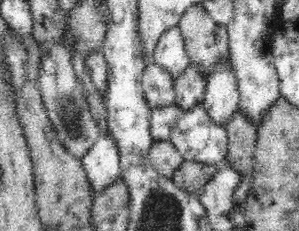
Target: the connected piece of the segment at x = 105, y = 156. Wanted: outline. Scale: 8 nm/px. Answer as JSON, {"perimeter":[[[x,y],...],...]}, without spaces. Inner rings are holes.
{"perimeter":[[[109,130],[102,131],[98,135],[96,142],[88,149],[81,161],[88,175],[88,181],[92,185],[92,196],[109,187],[109,184],[121,176],[120,151]]]}

